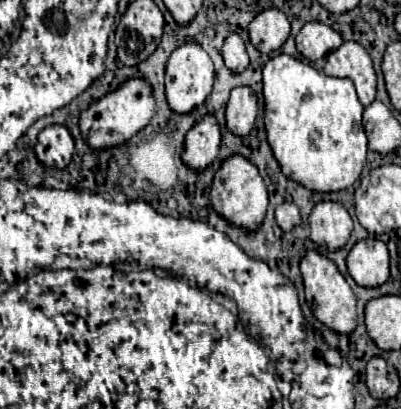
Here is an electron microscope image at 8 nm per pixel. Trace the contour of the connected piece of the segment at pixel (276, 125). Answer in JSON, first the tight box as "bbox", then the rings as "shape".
{"bbox":[262,54,368,192],"shape":[[[288,54],[270,58],[262,68],[264,84],[264,128],[274,158],[278,160],[282,174],[312,192],[338,192],[350,188],[366,166],[368,140],[362,128],[362,110],[356,88],[348,78],[330,78],[318,72],[310,64],[296,60]]]}

